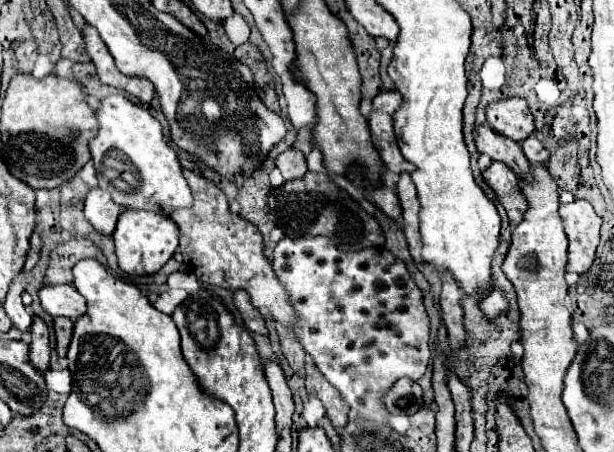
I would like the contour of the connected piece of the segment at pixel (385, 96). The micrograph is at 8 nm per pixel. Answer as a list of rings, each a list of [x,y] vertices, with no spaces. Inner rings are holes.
[[[383,90],[373,98],[373,108],[369,114],[371,142],[383,158],[385,166],[395,174],[413,172],[413,166],[403,158],[393,132],[393,114],[399,106],[401,94],[397,90]]]

